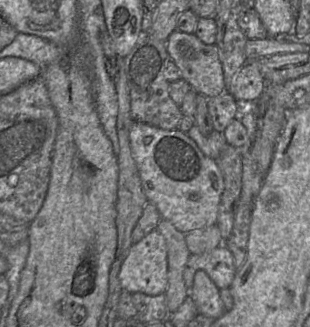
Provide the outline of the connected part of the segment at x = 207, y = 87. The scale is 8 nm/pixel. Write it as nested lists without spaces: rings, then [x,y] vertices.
[[[173,31],[166,40],[169,59],[197,94],[211,98],[226,92],[223,68],[216,44],[201,42],[196,35]]]

